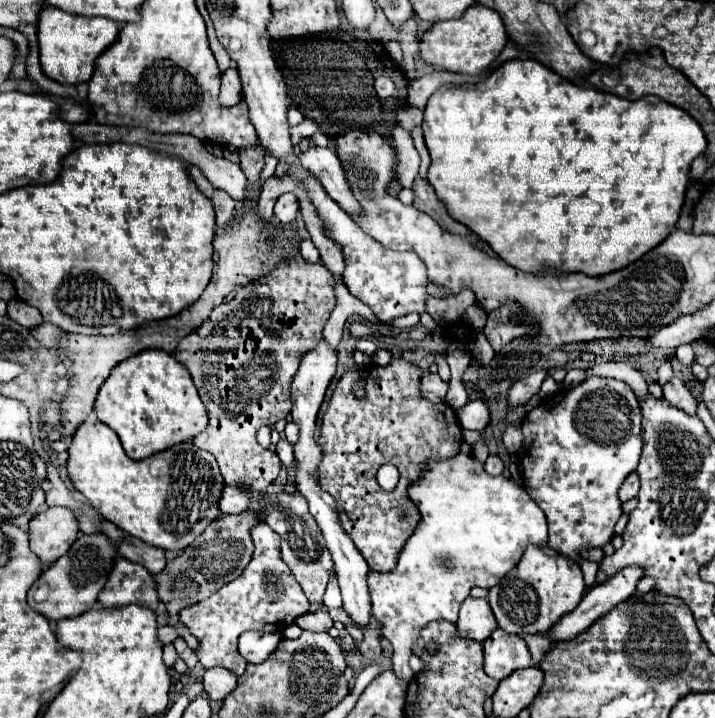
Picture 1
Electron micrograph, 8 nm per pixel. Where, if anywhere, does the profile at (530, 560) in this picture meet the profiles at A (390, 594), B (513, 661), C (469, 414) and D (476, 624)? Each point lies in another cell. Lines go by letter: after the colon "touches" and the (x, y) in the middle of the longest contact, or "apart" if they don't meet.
A: touches (518, 561)
B: touches (508, 632)
C: apart
D: touches (492, 612)

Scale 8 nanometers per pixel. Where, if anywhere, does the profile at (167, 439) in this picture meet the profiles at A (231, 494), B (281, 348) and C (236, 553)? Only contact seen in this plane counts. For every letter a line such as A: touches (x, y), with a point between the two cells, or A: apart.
A: apart
B: touches (197, 392)
C: apart

